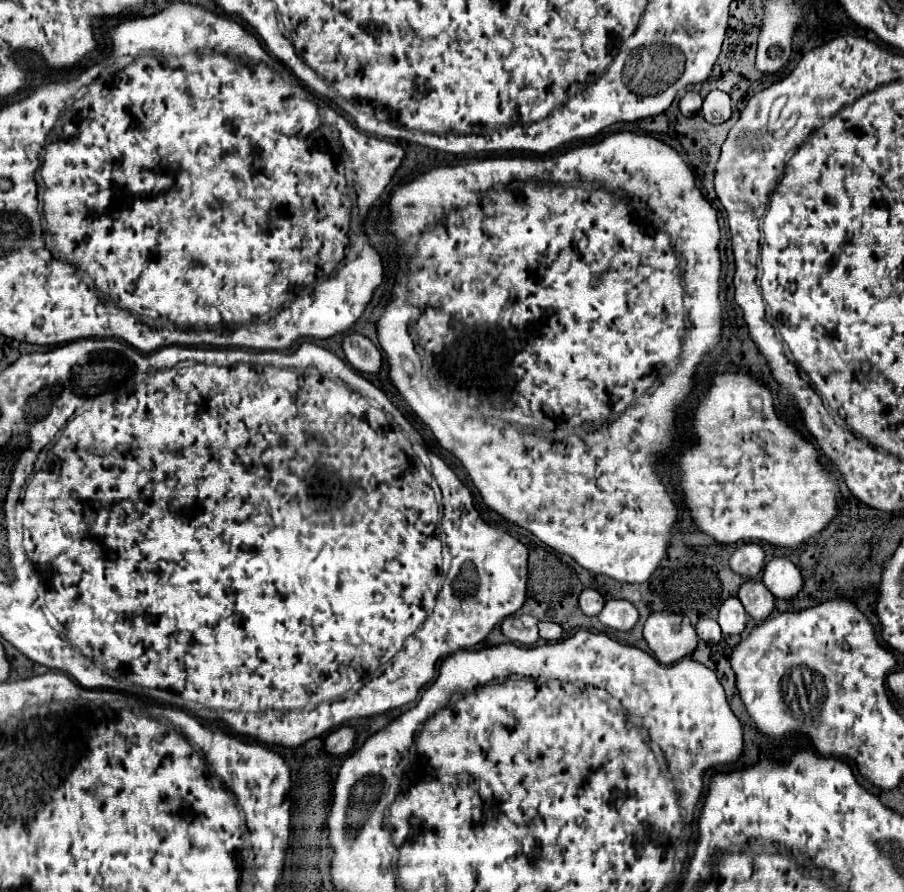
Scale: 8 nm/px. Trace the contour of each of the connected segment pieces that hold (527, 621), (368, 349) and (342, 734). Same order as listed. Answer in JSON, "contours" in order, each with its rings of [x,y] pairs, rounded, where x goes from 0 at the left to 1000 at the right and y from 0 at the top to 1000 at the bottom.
{"contours":[[[[567,688],[567,691],[563,691],[563,693],[556,695],[554,709],[565,720],[581,722],[581,724],[590,724],[596,717],[594,697],[596,695],[590,693],[590,691],[585,691],[585,688]]],[[[384,374],[379,379],[379,397],[384,401],[384,406],[393,413],[393,415],[399,415],[399,417],[408,417],[408,419],[415,419],[419,417],[421,413],[421,397],[419,392],[415,390],[415,386],[399,377],[399,374]]],[[[373,816],[360,827],[360,843],[366,848],[384,845],[390,839],[393,832],[393,818],[390,816]]]]}

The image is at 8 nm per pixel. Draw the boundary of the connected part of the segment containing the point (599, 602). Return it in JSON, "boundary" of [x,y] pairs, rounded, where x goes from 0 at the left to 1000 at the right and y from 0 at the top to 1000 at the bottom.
{"boundary":[[[647,659],[640,666],[640,679],[643,679],[645,688],[649,688],[649,691],[660,691],[660,686],[665,686],[667,677],[669,677],[669,670],[656,659]]]}

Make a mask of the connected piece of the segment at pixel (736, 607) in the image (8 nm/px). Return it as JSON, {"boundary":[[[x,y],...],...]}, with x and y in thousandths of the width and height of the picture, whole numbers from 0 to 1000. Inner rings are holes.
{"boundary":[[[809,668],[804,670],[798,682],[795,682],[795,702],[800,706],[800,711],[820,711],[824,706],[824,700],[826,700],[826,686],[822,682],[822,677],[817,675],[815,668]]]}

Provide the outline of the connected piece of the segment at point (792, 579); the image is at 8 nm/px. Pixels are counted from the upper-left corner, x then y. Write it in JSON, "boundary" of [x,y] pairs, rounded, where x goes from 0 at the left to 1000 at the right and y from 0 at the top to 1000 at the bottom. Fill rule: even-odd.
{"boundary":[[[855,626],[844,639],[844,655],[853,661],[857,670],[877,670],[886,657],[886,641],[871,626]]]}

